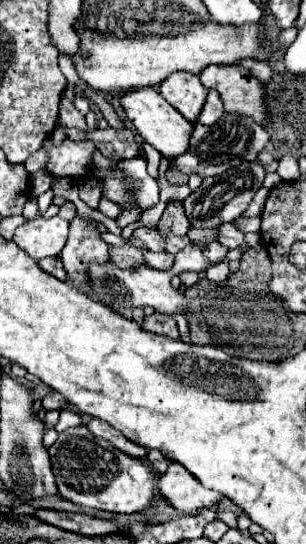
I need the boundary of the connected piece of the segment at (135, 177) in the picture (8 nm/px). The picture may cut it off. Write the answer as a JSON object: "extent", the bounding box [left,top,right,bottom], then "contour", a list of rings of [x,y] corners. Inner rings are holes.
{"extent":[103,156,159,210],"contour":[[[137,156],[111,166],[111,174],[103,180],[103,196],[121,208],[135,200],[141,210],[147,210],[159,202],[159,186],[147,174],[147,160]]]}

